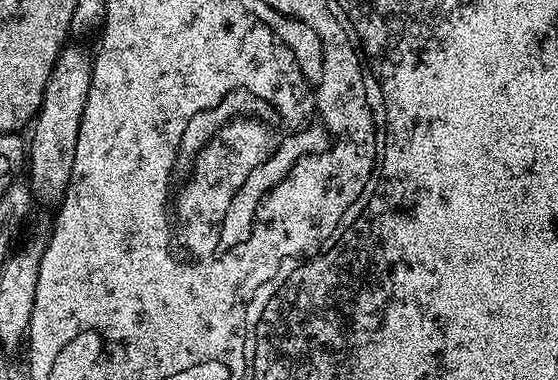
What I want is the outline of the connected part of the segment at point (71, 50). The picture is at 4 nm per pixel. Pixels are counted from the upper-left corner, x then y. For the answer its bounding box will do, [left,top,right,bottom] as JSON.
[27,43,94,205]

